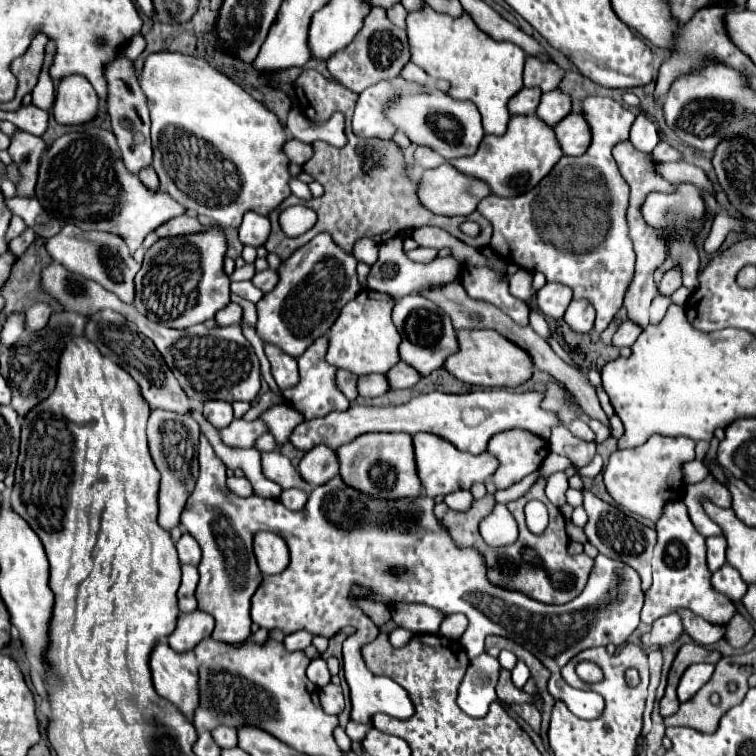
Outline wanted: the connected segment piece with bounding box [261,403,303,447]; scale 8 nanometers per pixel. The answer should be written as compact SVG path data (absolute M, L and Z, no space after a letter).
M275 405L273 409L269 409L269 413L261 413L261 419L265 421L269 433L275 437L277 445L281 447L283 443L289 441L287 431L293 431L297 423L303 421L303 415L297 413L291 405Z

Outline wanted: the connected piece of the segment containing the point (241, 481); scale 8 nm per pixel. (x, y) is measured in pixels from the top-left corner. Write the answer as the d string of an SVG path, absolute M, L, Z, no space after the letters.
M231 475L231 477L227 479L227 487L229 487L231 493L235 493L235 495L239 495L239 497L249 497L249 495L253 495L251 483L249 483L245 477L235 477L235 475Z

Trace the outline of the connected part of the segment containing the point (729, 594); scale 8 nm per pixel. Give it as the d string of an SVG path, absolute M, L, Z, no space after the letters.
M723 565L717 573L713 573L711 585L713 585L715 591L719 591L721 595L725 595L733 603L739 603L741 597L745 597L743 593L747 589L747 583L741 581L737 569L733 569L731 565Z

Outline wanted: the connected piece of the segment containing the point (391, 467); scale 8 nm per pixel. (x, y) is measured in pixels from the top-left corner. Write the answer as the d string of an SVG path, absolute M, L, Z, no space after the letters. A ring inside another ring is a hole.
M365 433L353 439L349 445L337 449L339 475L345 485L365 493L369 497L381 499L413 499L421 495L421 479L417 475L415 451L411 435L407 433ZM371 469L379 469L379 481L373 479Z

